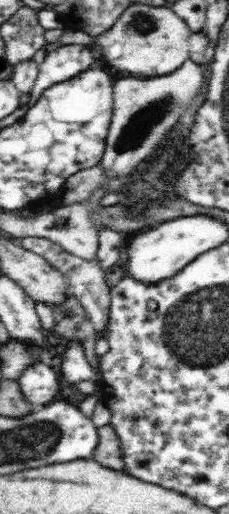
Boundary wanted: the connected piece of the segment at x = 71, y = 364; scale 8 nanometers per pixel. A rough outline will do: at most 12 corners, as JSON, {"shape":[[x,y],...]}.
{"shape":[[79,341],[68,342],[61,360],[63,383],[74,385],[97,375]]}

